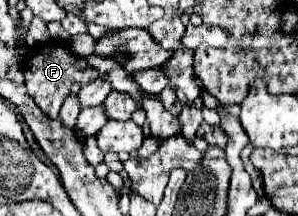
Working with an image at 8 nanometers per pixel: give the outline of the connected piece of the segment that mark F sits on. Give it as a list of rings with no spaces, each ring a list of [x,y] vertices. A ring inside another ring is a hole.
[[[53,45],[53,47],[45,47],[45,49],[37,49],[33,53],[27,55],[25,61],[25,85],[29,95],[33,97],[33,101],[41,107],[41,111],[53,119],[59,117],[59,109],[63,105],[63,101],[69,97],[73,83],[85,85],[89,81],[95,81],[99,77],[97,69],[93,69],[85,59],[73,55],[73,51],[65,49],[63,45]]]

